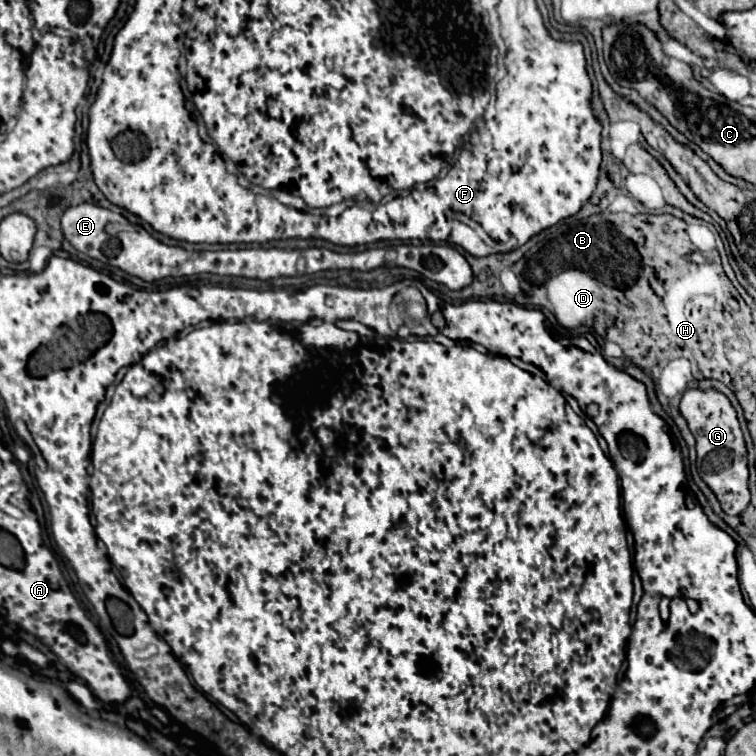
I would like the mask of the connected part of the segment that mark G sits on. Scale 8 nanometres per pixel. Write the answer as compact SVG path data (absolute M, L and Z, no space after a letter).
M689 389L683 393L681 399L681 415L685 417L697 445L697 471L701 479L709 485L715 497L721 503L721 509L727 515L739 515L749 505L749 489L747 489L747 451L743 433L739 429L739 421L735 409L731 407L729 399L719 391L699 391Z

